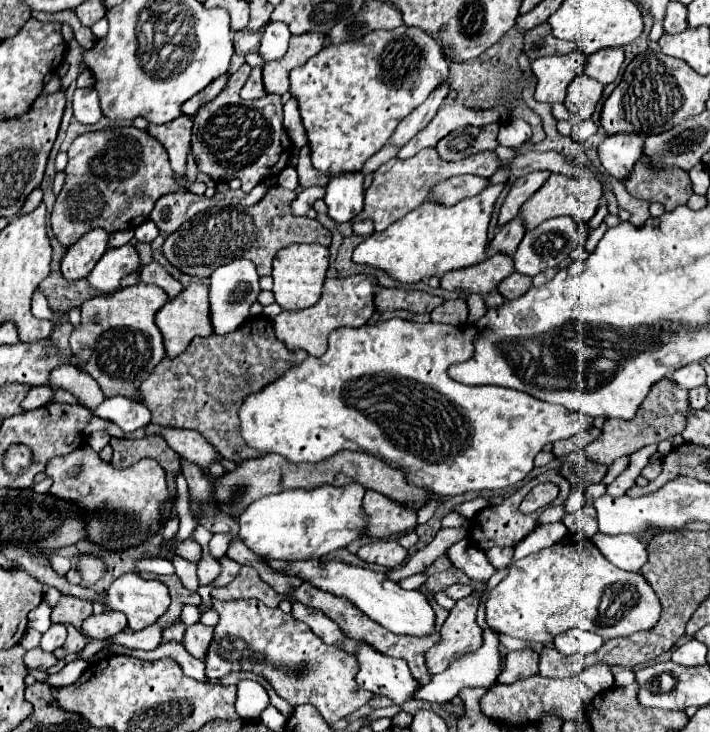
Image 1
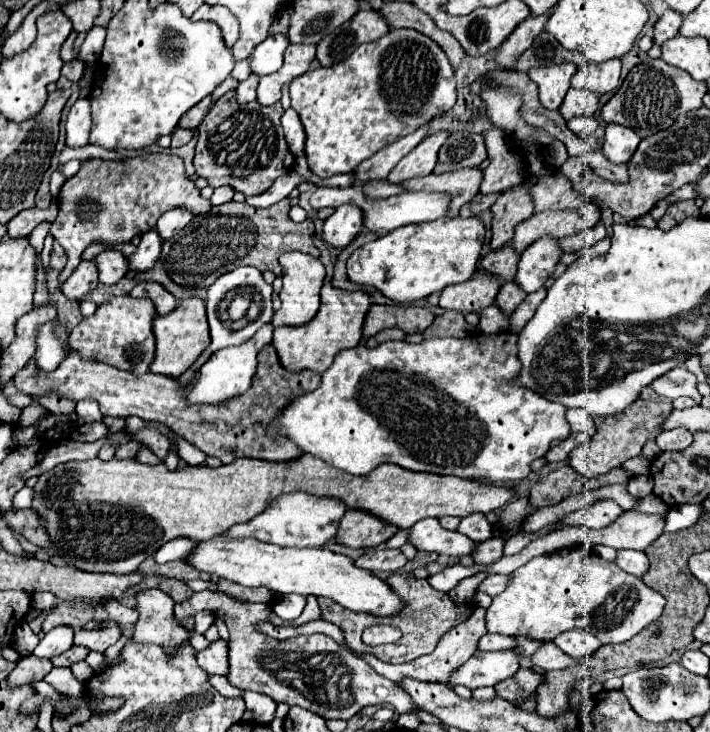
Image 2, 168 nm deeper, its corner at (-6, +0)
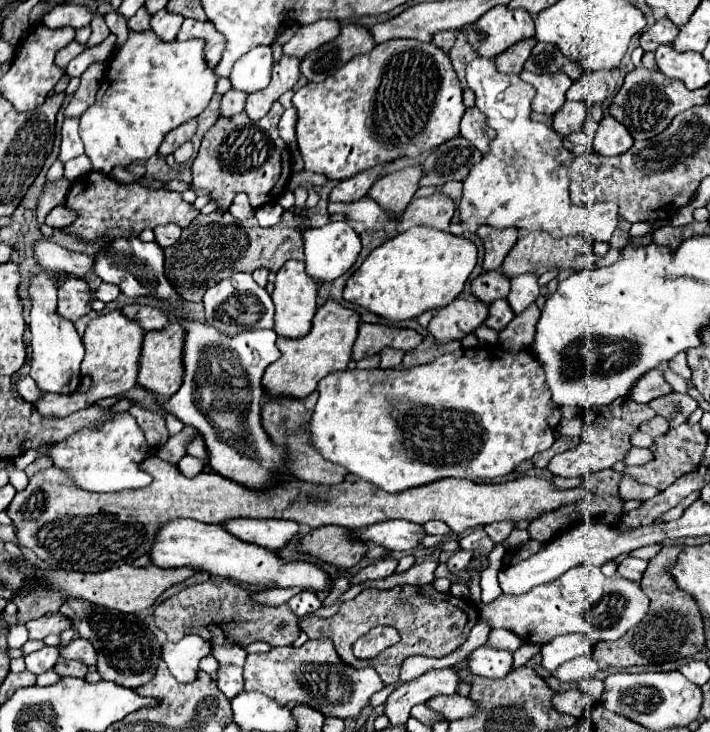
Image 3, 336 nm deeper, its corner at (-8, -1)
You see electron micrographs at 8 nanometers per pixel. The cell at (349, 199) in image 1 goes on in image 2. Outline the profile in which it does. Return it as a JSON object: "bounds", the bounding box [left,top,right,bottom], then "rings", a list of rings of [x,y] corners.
{"bounds":[323,202,363,248],"rings":[[[347,202],[337,206],[335,212],[325,220],[323,238],[335,248],[345,248],[361,230],[363,230],[361,208],[355,206],[353,202]]]}

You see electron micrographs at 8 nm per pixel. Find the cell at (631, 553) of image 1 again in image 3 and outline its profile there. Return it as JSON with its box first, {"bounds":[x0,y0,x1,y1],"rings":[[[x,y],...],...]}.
{"bounds":[617,557,647,583],"rings":[[[625,557],[619,561],[617,565],[617,573],[629,581],[635,581],[639,583],[643,573],[647,569],[647,561],[641,561],[641,559],[635,559],[635,557]]]}

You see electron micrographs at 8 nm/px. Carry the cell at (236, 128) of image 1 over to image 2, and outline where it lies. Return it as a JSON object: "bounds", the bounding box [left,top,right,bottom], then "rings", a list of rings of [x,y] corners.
{"bounds":[193,90,295,196],"rings":[[[235,90],[221,96],[197,128],[199,142],[193,160],[197,176],[205,178],[213,188],[227,184],[235,190],[241,190],[245,196],[265,192],[275,178],[291,172],[295,162],[283,136],[281,114],[281,102],[273,106],[261,106],[259,102],[239,104]]]}

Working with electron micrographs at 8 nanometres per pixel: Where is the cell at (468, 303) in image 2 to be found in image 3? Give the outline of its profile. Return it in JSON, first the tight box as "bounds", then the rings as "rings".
{"bounds":[429,299,487,345],"rings":[[[455,299],[451,307],[441,307],[435,311],[429,323],[429,335],[433,335],[437,345],[449,341],[461,341],[467,333],[473,333],[483,319],[487,319],[487,305],[477,299]]]}

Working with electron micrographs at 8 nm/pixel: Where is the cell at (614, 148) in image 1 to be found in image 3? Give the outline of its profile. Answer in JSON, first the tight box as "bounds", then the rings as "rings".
{"bounds":[595,115,633,157],"rings":[[[611,115],[601,119],[595,135],[595,151],[599,155],[609,155],[609,157],[621,155],[631,145],[633,145],[633,139],[619,121],[615,121]]]}

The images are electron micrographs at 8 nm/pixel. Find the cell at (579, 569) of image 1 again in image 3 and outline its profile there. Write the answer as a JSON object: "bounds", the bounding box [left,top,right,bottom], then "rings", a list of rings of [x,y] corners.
{"bounds":[479,565,649,645],"rings":[[[579,565],[563,573],[559,579],[537,585],[521,597],[501,595],[493,603],[479,603],[479,615],[489,621],[493,629],[509,629],[519,635],[525,643],[543,645],[557,635],[565,633],[585,633],[593,643],[617,641],[627,629],[635,627],[639,619],[647,613],[649,599],[637,583],[627,583],[627,579],[615,575],[605,577],[599,567]]]}

